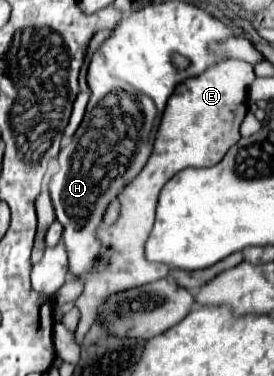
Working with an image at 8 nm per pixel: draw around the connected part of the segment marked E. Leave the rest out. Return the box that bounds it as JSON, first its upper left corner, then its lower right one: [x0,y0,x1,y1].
[75,60,255,344]

